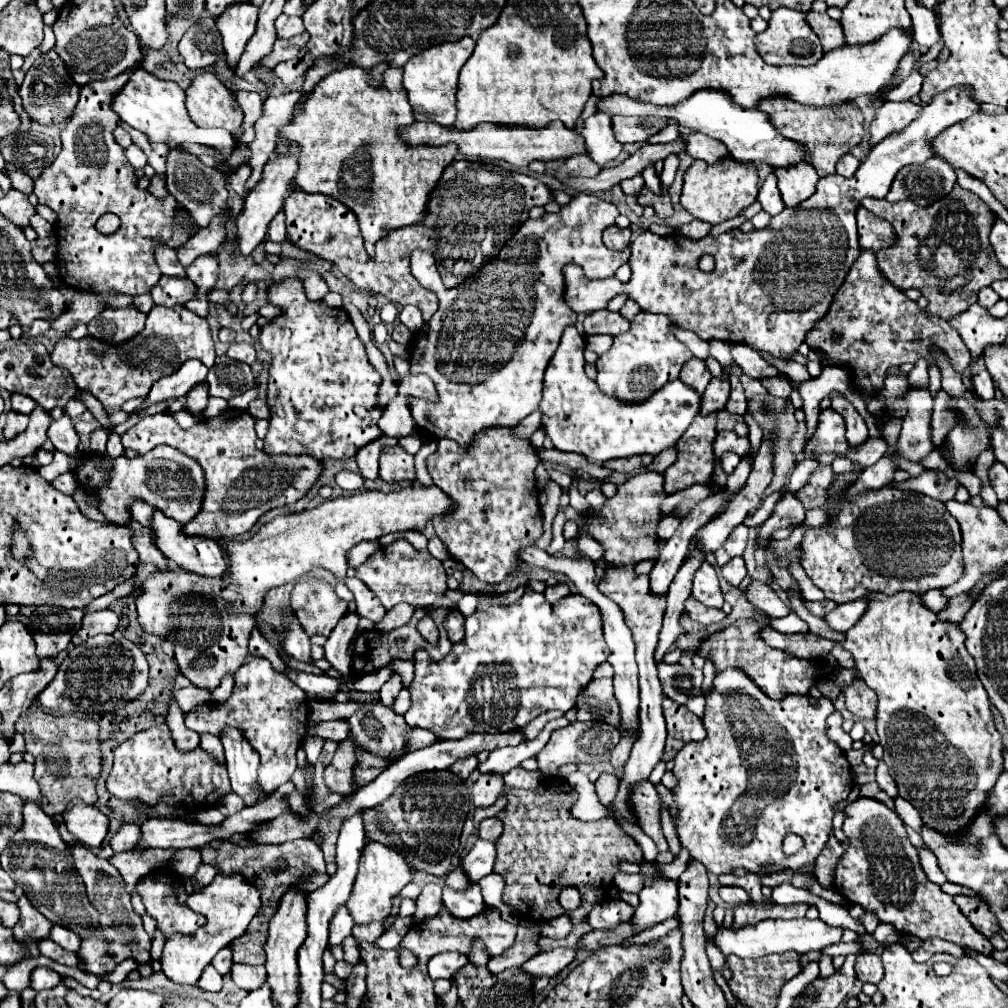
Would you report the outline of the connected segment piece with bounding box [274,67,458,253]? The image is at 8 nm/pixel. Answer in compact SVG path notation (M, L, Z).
M360 67L332 71L306 97L302 111L292 119L292 123L280 129L282 141L274 151L276 155L286 155L286 147L298 143L298 173L292 179L292 187L306 193L322 193L344 203L358 219L368 253L372 253L376 241L390 231L422 223L430 193L458 153L456 147L404 147L400 139L396 139L396 127L400 127L400 123L412 123L414 119L402 85L402 69L390 67L384 81L384 87L372 87L368 83L368 71Z

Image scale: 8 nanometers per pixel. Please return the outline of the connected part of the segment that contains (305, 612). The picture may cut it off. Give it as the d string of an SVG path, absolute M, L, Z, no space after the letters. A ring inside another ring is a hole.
M314 577L296 581L290 603L308 635L328 637L348 611L348 603L340 599L324 579Z

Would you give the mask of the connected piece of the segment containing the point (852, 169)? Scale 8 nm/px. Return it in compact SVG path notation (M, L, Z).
M848 153L848 155L844 155L844 157L838 161L838 165L836 165L836 173L842 175L842 177L852 177L852 175L856 173L858 165L860 165L860 161L858 161L854 155Z

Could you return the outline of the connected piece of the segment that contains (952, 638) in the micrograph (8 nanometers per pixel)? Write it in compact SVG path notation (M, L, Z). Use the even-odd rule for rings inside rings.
M908 591L892 597L870 593L868 597L872 599L872 607L868 607L856 627L846 631L842 645L854 655L858 677L878 695L876 731L884 747L884 763L898 785L900 797L918 809L922 821L934 831L942 829L942 835L956 837L956 833L972 823L976 811L984 809L988 793L1004 771L1004 743L994 725L990 699L976 677L974 659L964 647L960 627L940 623L936 613L924 609L920 597ZM956 751L966 759L956 759Z

